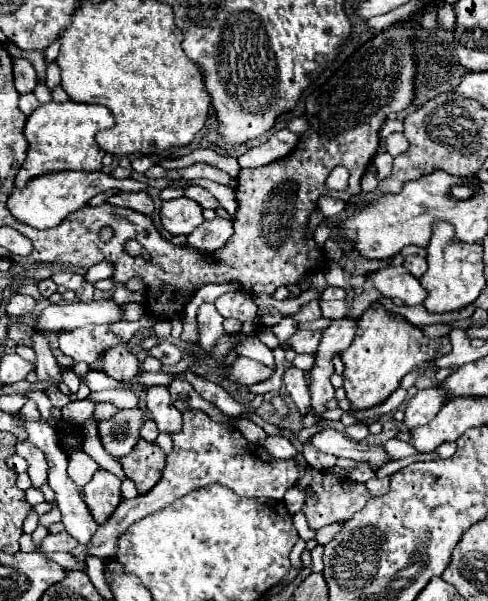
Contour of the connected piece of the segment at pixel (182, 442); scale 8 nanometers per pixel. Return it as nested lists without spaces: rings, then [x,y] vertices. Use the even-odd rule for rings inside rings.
[[[201,410],[183,412],[183,428],[181,428],[181,432],[175,432],[171,438],[173,438],[173,450],[167,456],[167,466],[163,470],[163,478],[145,496],[137,496],[133,500],[123,500],[115,508],[115,514],[111,514],[111,518],[97,528],[91,542],[87,542],[87,546],[79,544],[75,550],[71,550],[71,554],[79,562],[85,562],[87,556],[97,556],[103,560],[103,558],[115,554],[117,538],[133,522],[141,520],[147,514],[167,508],[177,498],[183,498],[191,490],[203,488],[207,484],[227,486],[237,496],[281,500],[283,494],[289,488],[293,488],[295,482],[299,480],[299,462],[295,458],[289,458],[289,460],[275,458],[273,454],[267,452],[265,446],[245,440],[237,428],[221,426],[221,424],[213,422]]]

